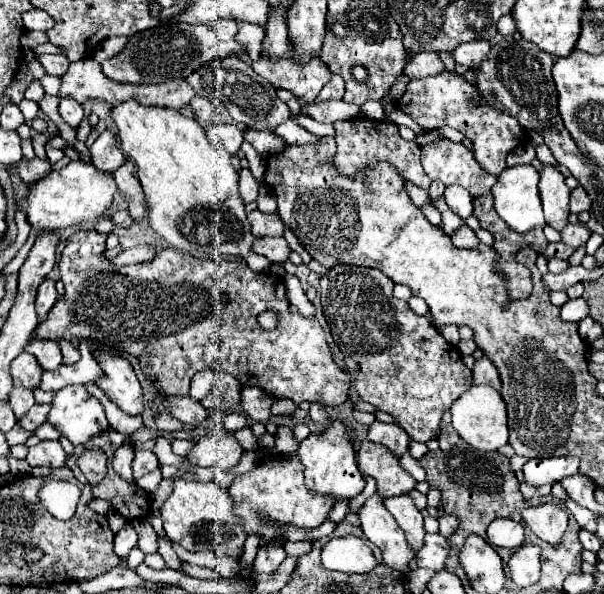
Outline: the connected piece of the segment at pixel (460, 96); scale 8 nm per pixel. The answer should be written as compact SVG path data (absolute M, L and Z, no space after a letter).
M443 71L441 75L435 75L435 77L409 81L397 107L403 113L407 113L415 123L423 125L425 129L435 129L435 127L447 125L447 127L461 131L467 139L473 141L475 159L481 163L481 167L485 171L489 171L493 175L499 175L507 167L505 157L515 147L525 143L525 137L527 137L525 127L521 127L517 119L513 119L505 113L497 113L497 109L493 109L485 101L485 97L481 97L481 91L475 85L463 81L453 71Z

